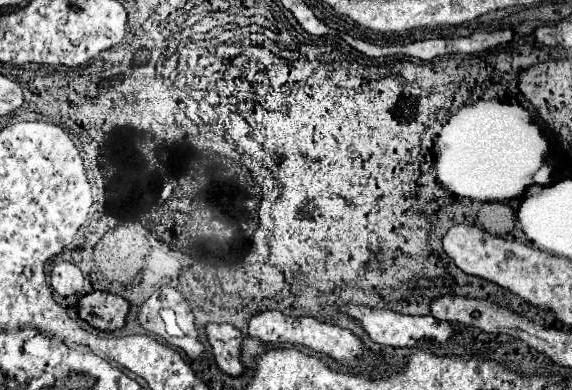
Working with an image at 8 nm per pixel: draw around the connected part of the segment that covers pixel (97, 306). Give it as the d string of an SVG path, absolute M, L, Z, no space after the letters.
M89 292L79 300L79 316L93 328L113 332L125 326L131 304L111 292Z

